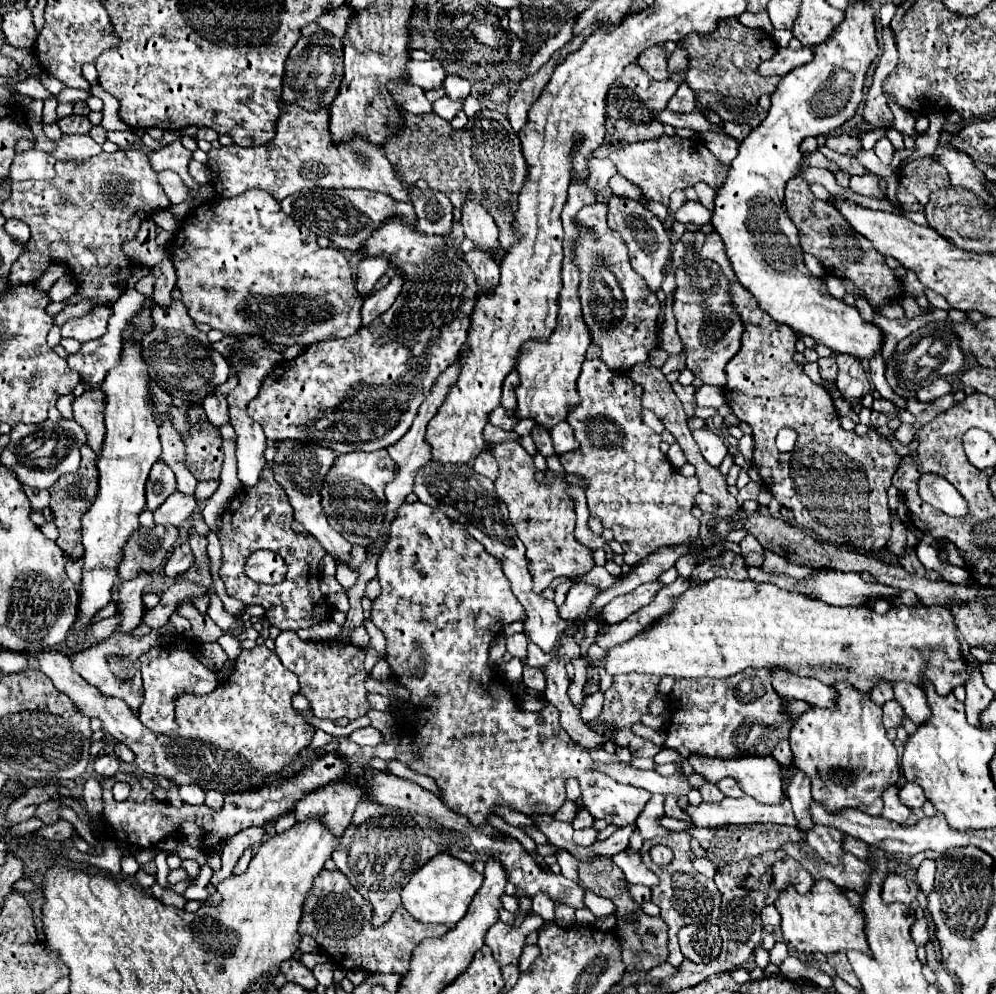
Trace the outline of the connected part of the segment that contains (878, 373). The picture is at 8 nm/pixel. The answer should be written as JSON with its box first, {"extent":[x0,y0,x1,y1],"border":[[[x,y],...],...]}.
{"extent":[869,353,906,410],"border":[[[875,353],[871,359],[869,359],[869,363],[871,363],[871,369],[869,369],[869,379],[871,379],[871,383],[875,385],[875,389],[885,397],[886,400],[893,401],[897,407],[902,410],[906,410],[906,400],[896,393],[891,391],[891,387],[887,385],[887,381],[885,381],[885,361],[883,361],[883,355],[881,353]]]}

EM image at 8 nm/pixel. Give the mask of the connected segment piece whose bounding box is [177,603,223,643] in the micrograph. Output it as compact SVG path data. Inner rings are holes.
M181 603L179 605L179 615L183 615L189 623L197 641L217 641L223 631L215 625L215 621L207 613L199 613L191 603Z

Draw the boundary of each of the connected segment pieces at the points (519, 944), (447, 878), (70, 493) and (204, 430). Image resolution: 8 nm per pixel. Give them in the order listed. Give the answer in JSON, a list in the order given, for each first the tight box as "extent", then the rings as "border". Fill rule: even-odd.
[{"extent":[485,915,543,967],"border":[[[529,915],[521,925],[505,925],[505,923],[495,923],[487,935],[485,943],[493,949],[493,957],[501,967],[507,965],[517,965],[521,957],[521,949],[525,945],[525,937],[531,931],[537,931],[537,927],[543,923],[539,915]]]},{"extent":[401,853,483,927],"border":[[[441,853],[425,863],[425,867],[421,867],[421,871],[417,871],[417,875],[413,875],[413,879],[405,885],[401,891],[403,907],[421,923],[441,923],[455,927],[465,917],[467,907],[481,885],[483,875],[477,873],[469,863],[461,863],[459,859],[453,859],[453,855]]]},{"extent":[49,447,99,559],"border":[[[83,447],[81,449],[81,467],[75,473],[63,475],[53,487],[49,487],[51,499],[49,499],[49,509],[53,511],[53,519],[55,525],[59,529],[59,539],[57,545],[63,549],[63,553],[71,559],[81,559],[83,555],[83,545],[81,545],[81,515],[85,515],[85,511],[89,511],[89,507],[93,505],[93,499],[97,495],[97,487],[99,487],[99,471],[95,465],[97,455],[91,451],[91,447]]]},{"extent":[183,403,223,481],"border":[[[191,403],[187,409],[191,431],[183,435],[185,465],[197,481],[219,479],[223,465],[223,447],[217,427],[207,421],[207,415],[199,403]]]}]

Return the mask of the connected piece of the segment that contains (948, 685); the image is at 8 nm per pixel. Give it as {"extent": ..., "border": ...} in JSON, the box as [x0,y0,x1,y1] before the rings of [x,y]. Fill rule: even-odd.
{"extent":[599,577,967,695],"border":[[[723,577],[711,579],[701,587],[689,587],[683,595],[673,597],[673,607],[669,613],[655,621],[651,629],[645,629],[633,639],[607,649],[599,665],[609,675],[647,673],[657,677],[671,675],[677,679],[725,679],[743,671],[745,667],[787,667],[797,675],[819,679],[825,685],[831,685],[833,681],[851,681],[861,691],[869,691],[877,677],[883,677],[887,683],[893,679],[905,679],[919,685],[921,675],[925,675],[933,681],[939,695],[947,695],[957,685],[967,681],[965,659],[955,639],[953,615],[945,607],[901,605],[893,607],[887,615],[879,615],[865,607],[833,607],[817,599],[773,587],[771,583],[737,581]],[[845,643],[849,643],[849,649],[843,647]]]}

